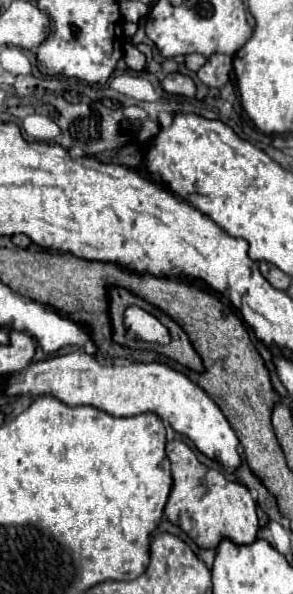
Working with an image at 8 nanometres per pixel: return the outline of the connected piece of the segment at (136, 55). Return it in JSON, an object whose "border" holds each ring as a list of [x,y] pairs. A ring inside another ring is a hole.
{"border":[[[125,43],[125,57],[123,59],[125,59],[125,63],[127,63],[129,69],[133,69],[137,73],[145,71],[145,55],[135,45]]]}

